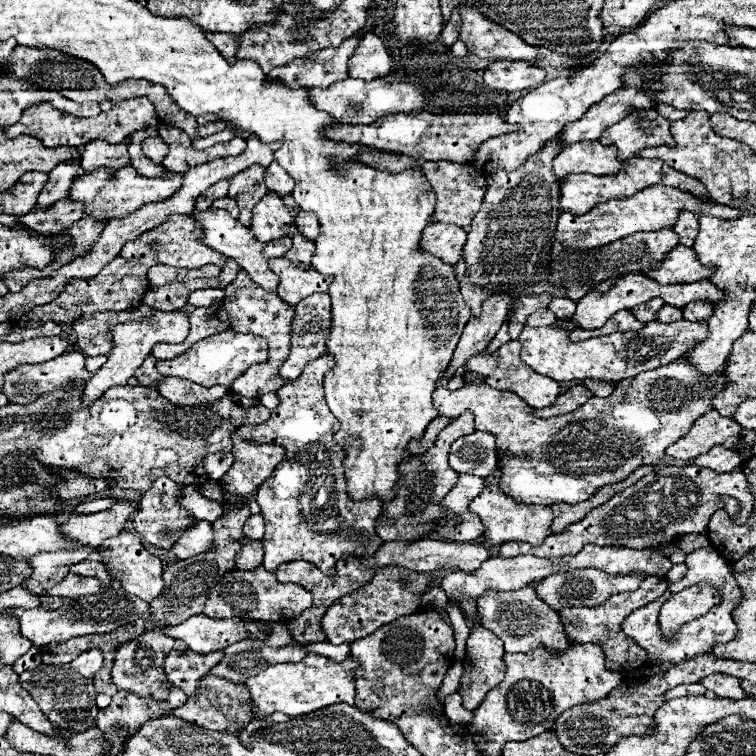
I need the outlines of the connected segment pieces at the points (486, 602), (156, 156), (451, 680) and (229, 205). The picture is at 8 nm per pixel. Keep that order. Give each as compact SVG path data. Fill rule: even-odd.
M532 586L504 592L504 598L492 590L484 592L477 599L477 609L482 616L482 626L492 630L504 642L506 652L528 652L538 646L544 646L548 650L564 650L572 644L560 628L558 614L536 596L536 590Z
M154 136L152 140L144 140L142 144L142 152L144 156L148 156L154 164L162 164L162 160L168 154L168 146L164 144L164 140L160 136Z
M456 660L452 663L451 667L452 668L449 668L448 672L446 672L446 676L444 676L442 686L440 686L440 688L438 688L438 692L436 692L436 700L438 700L440 704L444 704L446 696L454 694L454 692L456 692L456 688L460 685L460 678L464 670L463 662Z
M220 198L220 200L216 200L214 204L212 204L212 208L216 210L216 208L224 208L224 210L228 210L230 212L230 216L232 218L238 218L238 208L236 208L236 202L232 200L232 198Z

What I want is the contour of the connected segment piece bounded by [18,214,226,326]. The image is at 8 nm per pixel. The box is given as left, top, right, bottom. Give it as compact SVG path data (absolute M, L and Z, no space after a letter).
M170 216L160 228L154 228L152 232L144 232L140 240L128 242L122 246L120 254L108 262L108 266L102 268L102 272L92 280L72 280L68 288L50 304L36 306L30 310L24 318L20 318L20 326L42 326L48 320L56 324L72 324L72 320L78 320L80 316L90 316L94 312L106 312L106 310L128 310L136 308L148 290L148 278L146 272L154 264L168 264L174 268L202 268L206 264L224 266L226 256L220 252L208 248L202 240L202 226L190 218L190 216Z

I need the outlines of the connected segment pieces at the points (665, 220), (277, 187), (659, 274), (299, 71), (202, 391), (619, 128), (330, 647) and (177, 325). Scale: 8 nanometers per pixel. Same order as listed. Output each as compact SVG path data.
M652 186L646 188L644 192L638 192L636 196L624 198L624 200L608 200L596 208L592 208L592 212L586 212L582 216L572 216L570 212L560 212L558 218L558 228L556 228L556 238L568 246L568 248L576 248L576 250L586 250L586 248L598 248L604 246L612 240L624 238L628 234L634 234L638 230L662 230L662 228L674 228L678 214L682 210L690 210L694 214L712 214L724 220L736 220L736 216L740 218L744 212L738 208L728 208L716 202L704 202L704 200L696 200L694 196L688 196L688 192L680 192L678 188L668 188L668 186Z
M272 162L266 172L264 172L264 184L270 192L276 192L280 198L290 194L294 184L292 184L292 178L288 176L288 172L284 172L284 168L280 168L276 162Z
M676 246L672 252L666 256L660 268L650 270L648 276L658 280L660 284L684 284L684 282L696 282L702 278L710 278L716 268L712 266L702 266L696 260L694 248L686 246Z
M360 34L350 36L336 48L316 50L306 58L296 58L268 74L268 82L280 82L288 88L328 88L348 76L348 60L360 42Z
M164 378L158 384L158 392L172 404L180 406L198 406L198 404L212 404L220 398L224 398L230 388L226 386L212 386L204 388L188 380L176 380L176 378Z
M654 108L632 110L624 120L610 126L600 136L600 142L616 144L620 162L626 162L650 146L674 146L674 138L668 128L670 122L658 116Z
M324 640L324 642L308 644L308 646L306 646L306 652L316 652L316 654L322 654L322 656L332 658L332 660L336 660L336 662L342 662L344 658L350 656L350 644L334 646L334 644L330 644L328 640Z
M152 310L150 318L144 320L136 320L136 322L126 322L126 324L116 324L110 328L112 334L112 350L106 354L108 360L106 364L92 374L92 378L86 384L84 390L84 404L92 404L94 400L100 398L100 394L104 394L104 390L108 390L110 386L118 386L130 380L130 376L134 374L134 370L138 366L142 366L144 358L150 354L150 350L154 348L154 344L158 342L184 342L190 330L190 322L188 322L188 312L186 310L174 310L174 312L160 312L160 310Z

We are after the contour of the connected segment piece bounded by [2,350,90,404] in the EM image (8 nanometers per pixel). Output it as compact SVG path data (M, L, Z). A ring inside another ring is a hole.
M68 350L64 354L60 354L58 358L54 360L48 360L48 362L42 362L42 364L20 364L16 368L12 368L6 376L4 376L4 394L8 396L10 402L14 404L30 404L32 400L36 400L38 396L46 394L46 392L52 392L52 390L58 390L58 388L64 388L70 384L72 378L84 378L88 380L90 378L90 372L84 368L84 354L82 352L76 352L76 350Z

